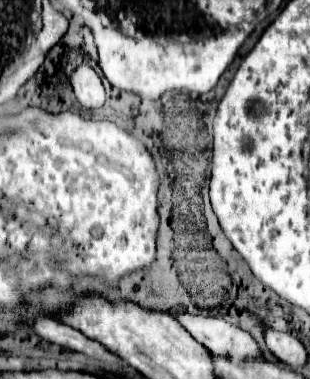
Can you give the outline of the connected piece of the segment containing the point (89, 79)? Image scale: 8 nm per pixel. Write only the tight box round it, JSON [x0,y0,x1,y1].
[70,66,106,110]

